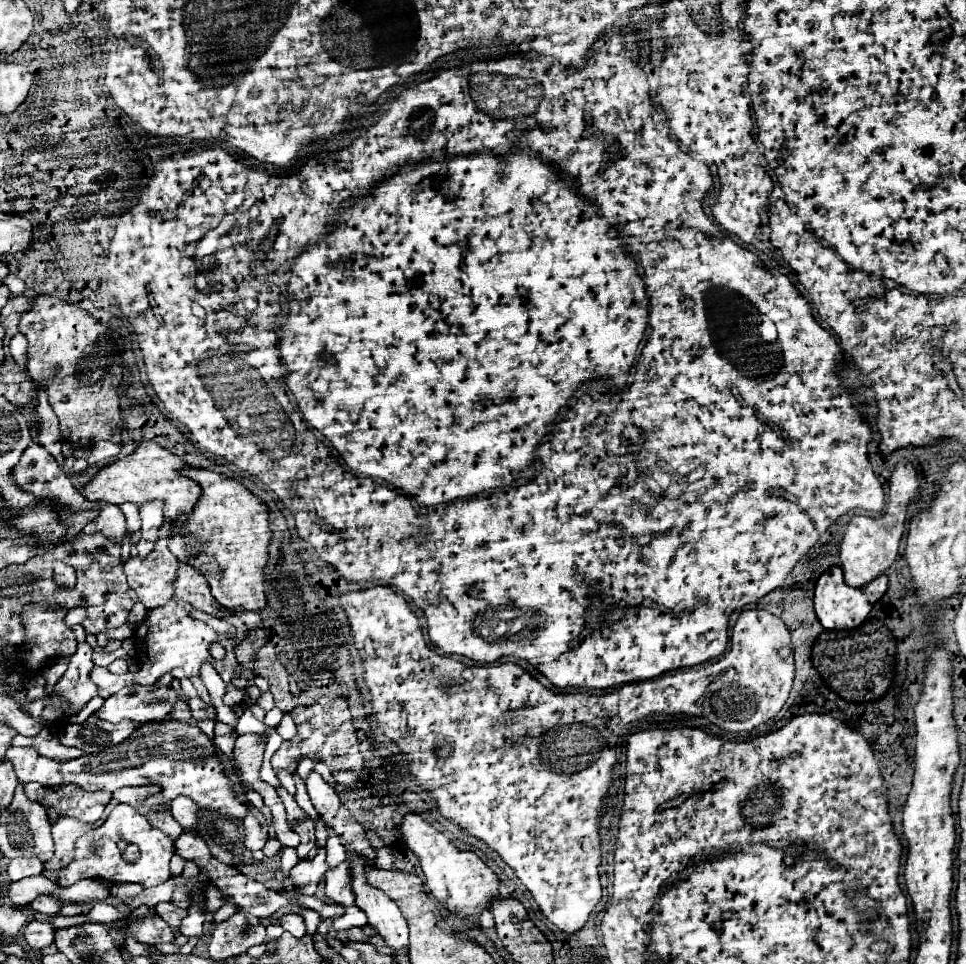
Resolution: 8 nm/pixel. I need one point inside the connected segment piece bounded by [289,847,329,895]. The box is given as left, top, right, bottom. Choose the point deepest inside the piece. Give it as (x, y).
(306, 874)

